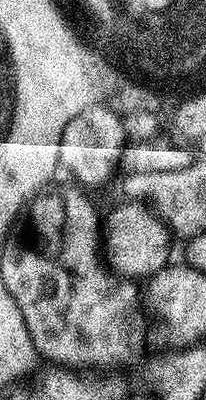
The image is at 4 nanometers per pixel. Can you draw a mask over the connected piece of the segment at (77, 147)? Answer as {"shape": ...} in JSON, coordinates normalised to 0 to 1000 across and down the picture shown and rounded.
{"shape":[[[456,268],[417,273],[408,283],[383,283],[301,323],[301,343],[282,363],[282,393],[291,395],[291,418],[330,425],[354,438],[374,460],[427,468],[485,468],[500,458],[524,458],[544,448],[544,435],[573,428],[587,415],[602,370],[626,363],[631,345],[602,320],[602,300],[578,285],[505,268]]]}

